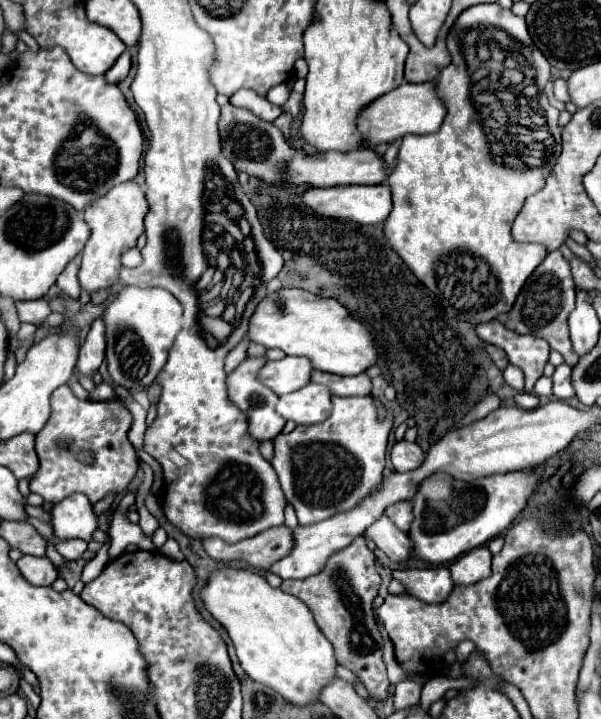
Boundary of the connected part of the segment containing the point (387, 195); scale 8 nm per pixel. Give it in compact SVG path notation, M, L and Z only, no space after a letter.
M383 183L383 185L339 185L339 187L329 187L329 189L311 189L311 191L303 193L301 199L317 215L333 217L333 219L347 219L347 221L355 221L361 225L383 223L393 209L391 189L387 183Z

